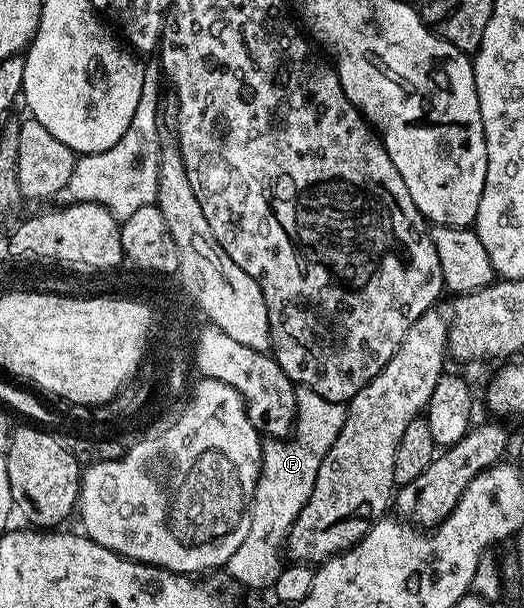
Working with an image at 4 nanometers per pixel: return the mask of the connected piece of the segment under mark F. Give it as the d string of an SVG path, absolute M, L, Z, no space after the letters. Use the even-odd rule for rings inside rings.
M299 387L295 393L295 430L293 437L267 439L263 444L263 460L257 477L257 485L251 502L251 524L245 541L241 541L237 553L229 557L225 571L243 587L251 591L274 588L277 577L285 566L284 551L287 535L297 513L305 509L309 493L317 481L317 469L325 461L325 453L337 441L341 425L345 425L347 408L342 403L325 401L308 387Z

